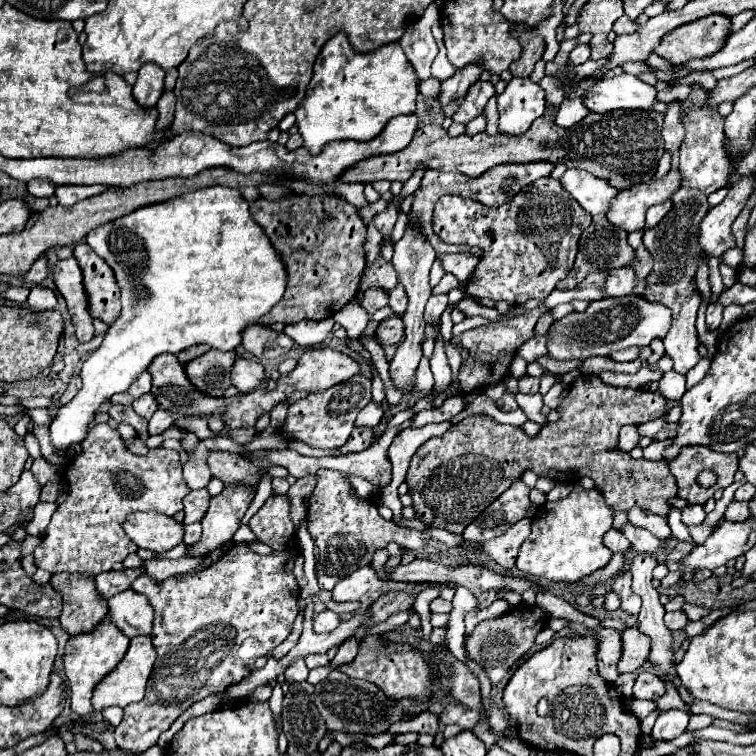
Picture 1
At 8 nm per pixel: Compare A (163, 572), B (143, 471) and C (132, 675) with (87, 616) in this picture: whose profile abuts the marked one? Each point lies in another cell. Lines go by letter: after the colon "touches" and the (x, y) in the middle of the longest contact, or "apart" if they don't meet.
A: apart
B: touches (73, 573)
C: apart

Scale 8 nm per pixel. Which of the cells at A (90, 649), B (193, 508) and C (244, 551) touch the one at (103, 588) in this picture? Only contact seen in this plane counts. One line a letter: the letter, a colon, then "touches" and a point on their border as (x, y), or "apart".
A: apart
B: apart
C: touches (137, 578)

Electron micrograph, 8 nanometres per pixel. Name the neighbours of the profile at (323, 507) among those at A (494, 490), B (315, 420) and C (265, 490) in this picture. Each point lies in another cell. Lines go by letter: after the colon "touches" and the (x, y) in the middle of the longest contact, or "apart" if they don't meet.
A: touches (446, 530)
B: apart
C: apart

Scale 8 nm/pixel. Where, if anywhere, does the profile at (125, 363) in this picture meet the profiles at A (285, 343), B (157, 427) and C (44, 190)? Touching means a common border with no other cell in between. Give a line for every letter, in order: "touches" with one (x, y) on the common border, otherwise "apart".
A: touches (244, 330)
B: apart
C: apart

